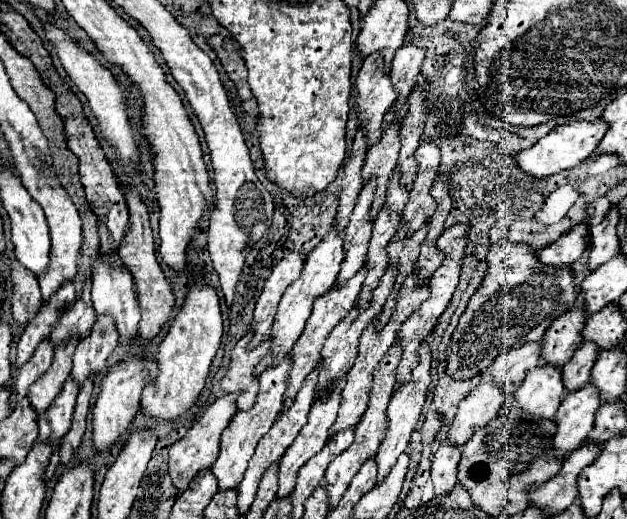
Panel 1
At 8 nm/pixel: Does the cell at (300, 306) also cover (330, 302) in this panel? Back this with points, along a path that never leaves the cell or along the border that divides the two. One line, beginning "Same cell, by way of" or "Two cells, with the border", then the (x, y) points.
Two cells, with the border (302, 334), (305, 330), (307, 319), (311, 316), (312, 306), (316, 298), (321, 297), (328, 290), (331, 290), (332, 286), (335, 286)

